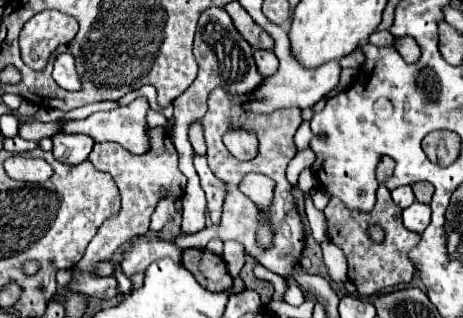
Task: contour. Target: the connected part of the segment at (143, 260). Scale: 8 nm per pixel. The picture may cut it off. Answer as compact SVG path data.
M134 237L130 239L132 247L124 251L124 261L122 261L122 273L126 277L132 277L136 273L144 273L148 269L150 263L154 263L156 259L176 259L176 263L180 261L182 249L176 247L174 243L168 241L160 241L160 239L140 239Z

